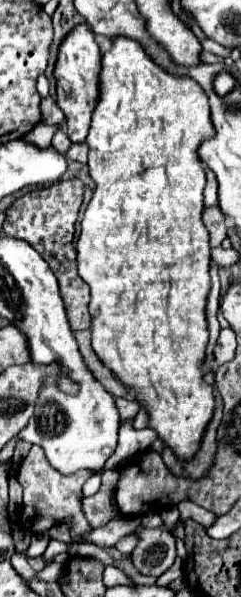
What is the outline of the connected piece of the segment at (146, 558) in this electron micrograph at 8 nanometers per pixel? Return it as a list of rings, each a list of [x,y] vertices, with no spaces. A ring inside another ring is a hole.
[[[165,526],[139,530],[139,544],[131,554],[131,560],[141,574],[153,578],[165,574],[173,566],[175,556],[175,538]]]

